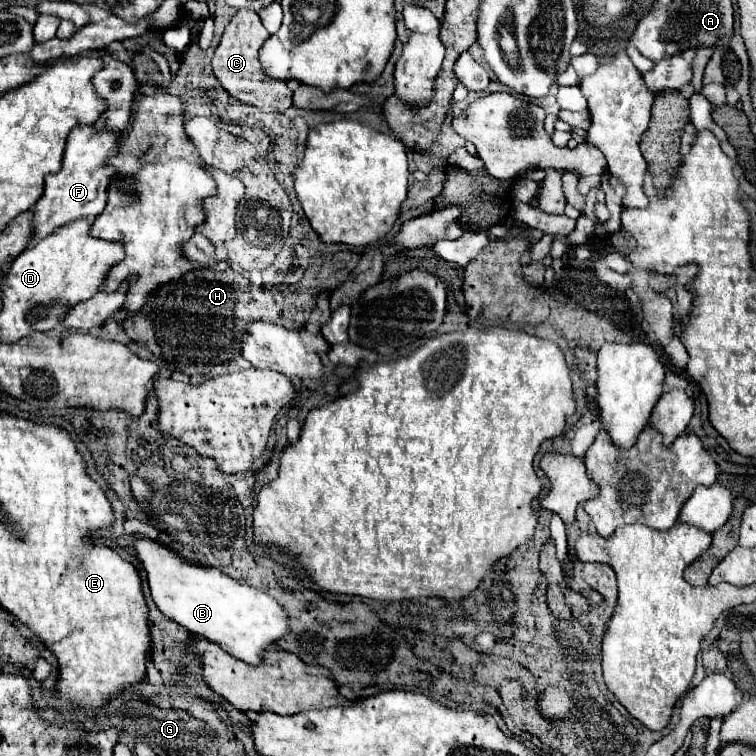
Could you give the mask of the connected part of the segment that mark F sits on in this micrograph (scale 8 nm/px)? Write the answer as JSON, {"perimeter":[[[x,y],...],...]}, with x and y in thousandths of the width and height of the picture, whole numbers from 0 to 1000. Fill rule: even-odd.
{"perimeter":[[[103,165],[95,171],[79,229],[61,231],[58,258],[45,271],[45,319],[53,319],[61,308],[69,308],[79,298],[103,287],[127,287],[143,263],[143,245],[153,234],[153,221],[143,218],[143,210],[159,202],[159,192],[167,173],[151,176],[148,171],[127,171],[124,165]]]}

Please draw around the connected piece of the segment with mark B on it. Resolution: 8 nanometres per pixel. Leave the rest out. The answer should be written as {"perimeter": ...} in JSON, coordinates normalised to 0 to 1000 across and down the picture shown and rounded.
{"perimeter":[[[161,708],[156,713],[156,724],[167,724],[188,739],[201,792],[220,816],[246,829],[257,843],[270,843],[272,848],[291,853],[323,877],[344,880],[349,874],[349,861],[381,840],[384,816],[352,782],[320,774],[286,750],[249,745],[201,713]]]}

